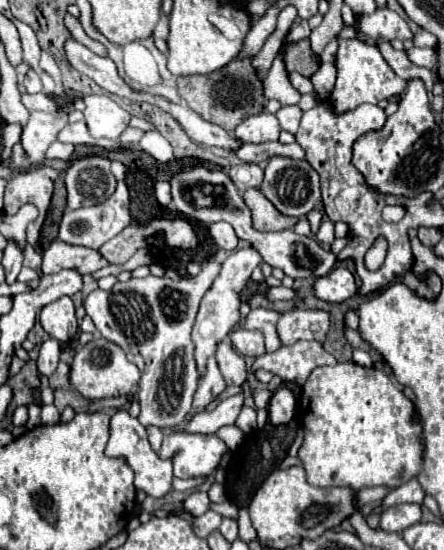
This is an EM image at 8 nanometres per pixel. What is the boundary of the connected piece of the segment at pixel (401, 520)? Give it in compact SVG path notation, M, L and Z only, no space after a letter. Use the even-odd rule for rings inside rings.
M399 504L381 514L381 528L385 532L403 532L417 522L421 522L419 504Z

